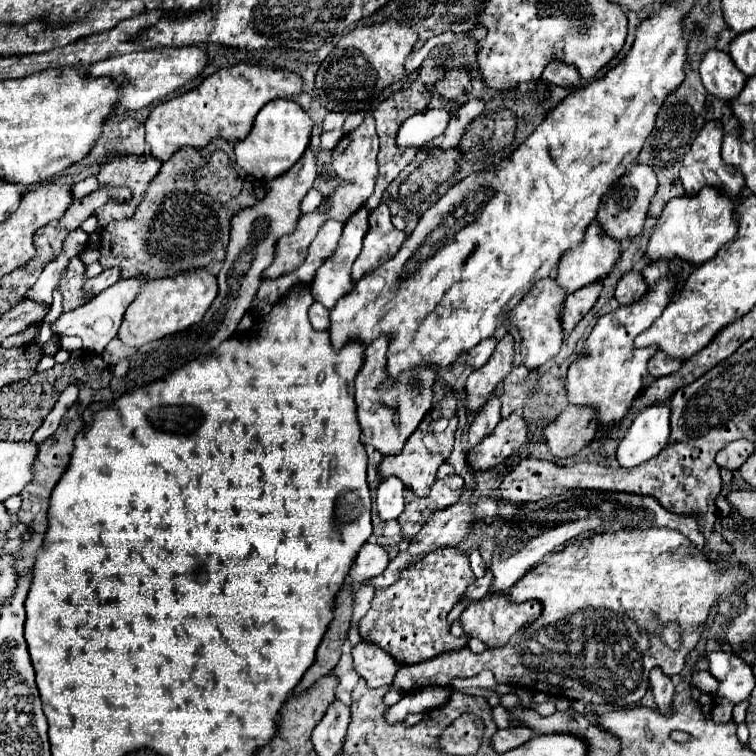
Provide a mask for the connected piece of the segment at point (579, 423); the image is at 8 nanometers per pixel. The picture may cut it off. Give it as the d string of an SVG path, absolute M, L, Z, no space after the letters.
M569 405L545 429L547 445L557 457L571 457L593 441L597 425L593 425L593 409L577 409Z

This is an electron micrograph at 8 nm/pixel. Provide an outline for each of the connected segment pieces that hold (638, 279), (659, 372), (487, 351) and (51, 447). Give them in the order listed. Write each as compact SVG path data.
M627 271L615 287L615 299L619 301L619 305L631 305L647 293L647 287L649 285L645 285L643 275L639 271Z
M655 353L655 357L649 361L649 375L657 377L665 377L669 373L675 373L677 369L681 369L683 361L679 357L669 357L667 353Z
M489 337L489 341L481 341L481 345L475 345L475 347L467 353L467 365L471 365L473 369L483 367L483 365L489 361L489 357L493 355L495 345L497 345L497 339L495 339L495 337Z
M61 377L59 381L55 381L57 393L65 391L67 385L77 385L79 397L77 397L77 401L67 409L67 413L63 415L59 429L39 447L37 457L35 457L35 463L33 463L33 481L29 481L29 485L25 485L25 489L19 493L23 503L21 503L21 509L19 509L17 517L19 517L21 523L25 523L25 525L27 525L29 529L33 529L35 533L45 533L45 531L47 531L47 507L49 507L49 497L51 497L53 487L57 485L57 481L61 479L63 471L65 471L67 465L69 465L69 453L73 451L73 439L75 439L75 435L83 429L81 413L83 413L85 407L91 405L93 401L111 401L111 399L113 399L111 389L91 389L91 387L87 387L87 385L81 385L81 381L75 379L75 377Z

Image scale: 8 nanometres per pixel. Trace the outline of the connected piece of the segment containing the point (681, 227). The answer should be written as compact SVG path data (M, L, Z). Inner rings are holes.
M701 189L697 197L675 197L663 209L653 235L647 247L647 261L655 259L673 259L679 257L681 261L701 265L715 257L715 253L729 243L737 235L737 211L739 201L725 201L717 189Z

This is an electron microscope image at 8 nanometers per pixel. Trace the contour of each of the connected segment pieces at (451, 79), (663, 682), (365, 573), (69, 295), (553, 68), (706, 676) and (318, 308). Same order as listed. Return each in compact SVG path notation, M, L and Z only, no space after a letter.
M449 69L445 73L445 79L439 81L437 93L445 99L457 99L461 95L467 95L471 91L471 77L465 69Z
M653 669L649 673L649 681L651 681L651 691L655 697L655 703L659 707L659 713L669 715L671 713L671 701L673 701L673 693L675 687L671 683L671 679L667 675L661 673L661 669Z
M365 543L359 549L359 553L357 553L357 557L349 569L349 577L353 579L353 585L365 583L367 579L381 575L385 571L387 563L389 563L389 555L381 545Z
M71 257L65 275L61 277L58 287L60 289L63 302L62 312L69 312L87 301L84 291L85 265L81 263L79 257Z
M551 61L541 75L543 83L553 83L553 85L573 85L577 83L577 79L579 79L577 69L561 61Z
M697 671L697 673L693 673L691 683L695 687L699 687L701 691L705 691L705 693L715 693L717 691L717 685L719 685L717 679L709 671Z
M313 303L309 309L309 321L319 331L327 329L329 327L329 309L325 309L321 303Z

